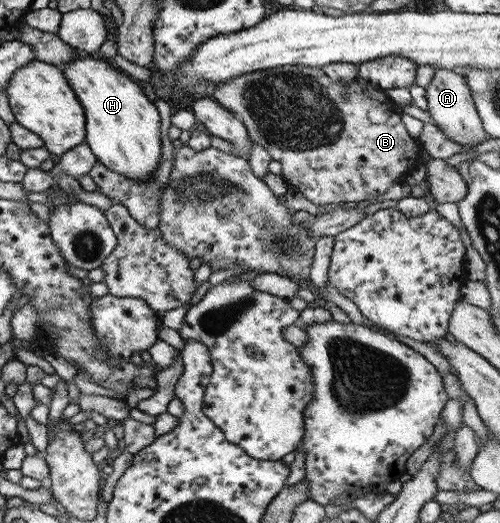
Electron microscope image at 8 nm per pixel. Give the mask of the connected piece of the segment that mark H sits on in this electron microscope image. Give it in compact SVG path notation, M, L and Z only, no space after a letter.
M78 51L78 56L69 63L60 67L68 87L72 89L80 106L84 109L85 116L85 144L92 152L95 159L108 170L122 174L136 184L142 184L151 180L156 165L162 152L162 139L160 139L159 126L160 114L155 104L148 101L142 90L134 82L131 82L124 74L120 74L116 68L112 68L108 60L98 55Z

